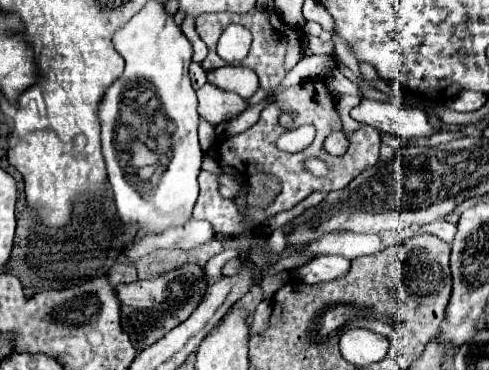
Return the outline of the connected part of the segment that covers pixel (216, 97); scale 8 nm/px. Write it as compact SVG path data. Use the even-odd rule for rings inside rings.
M209 82L197 90L197 98L199 98L199 116L213 126L233 120L247 110L247 102L239 94L221 90Z

